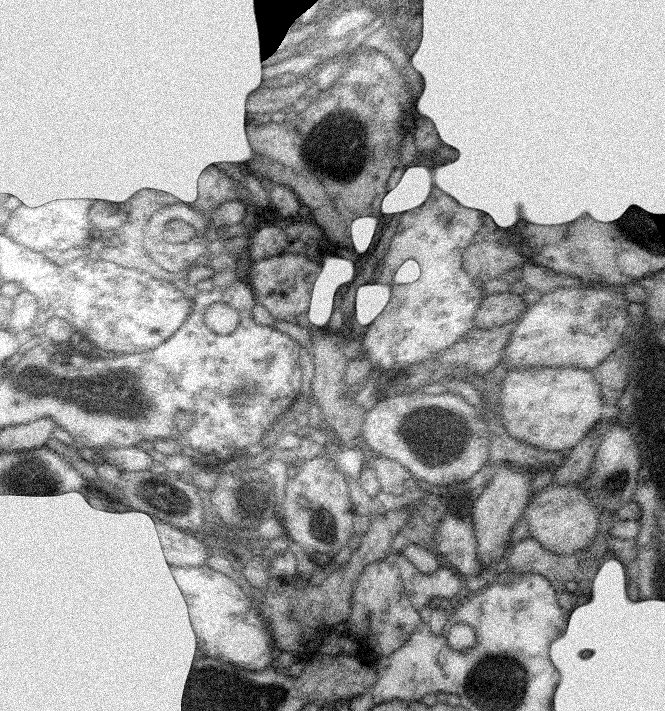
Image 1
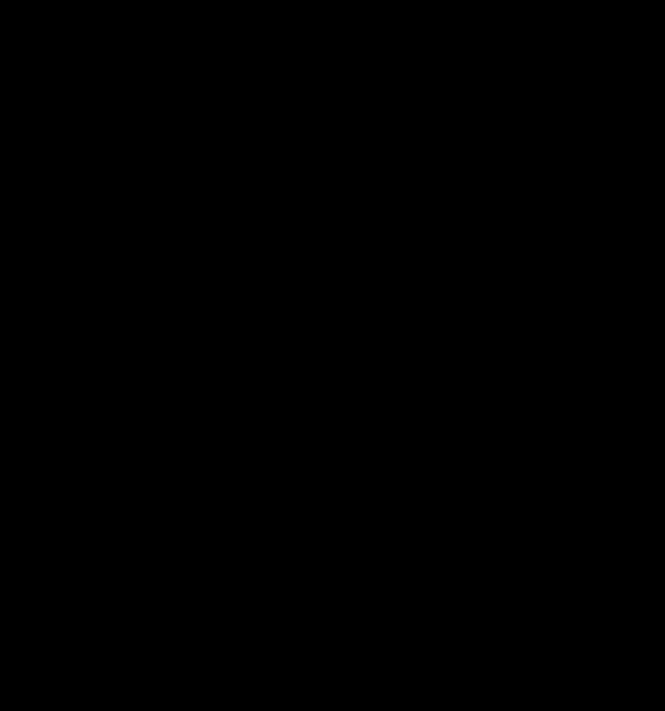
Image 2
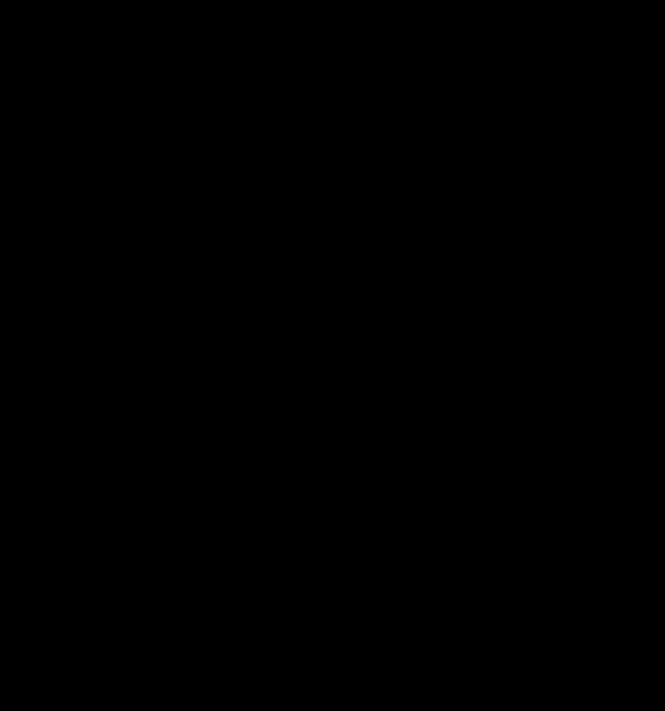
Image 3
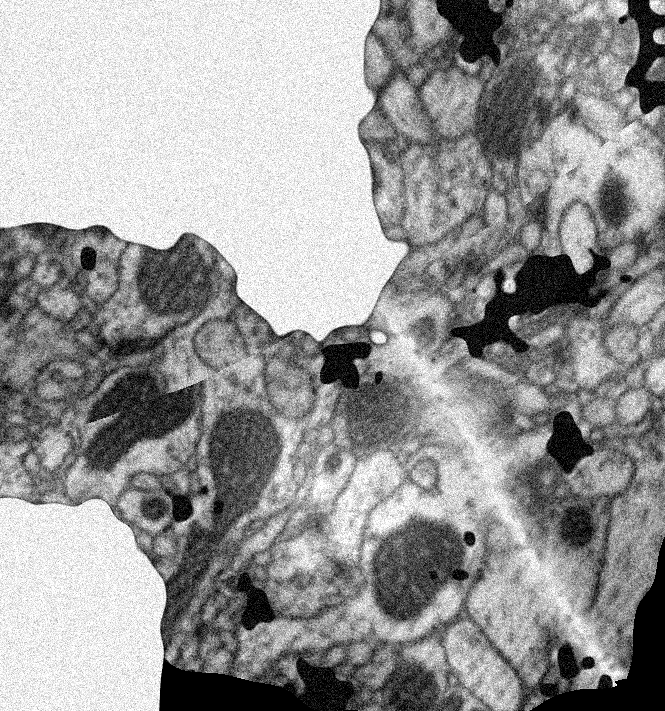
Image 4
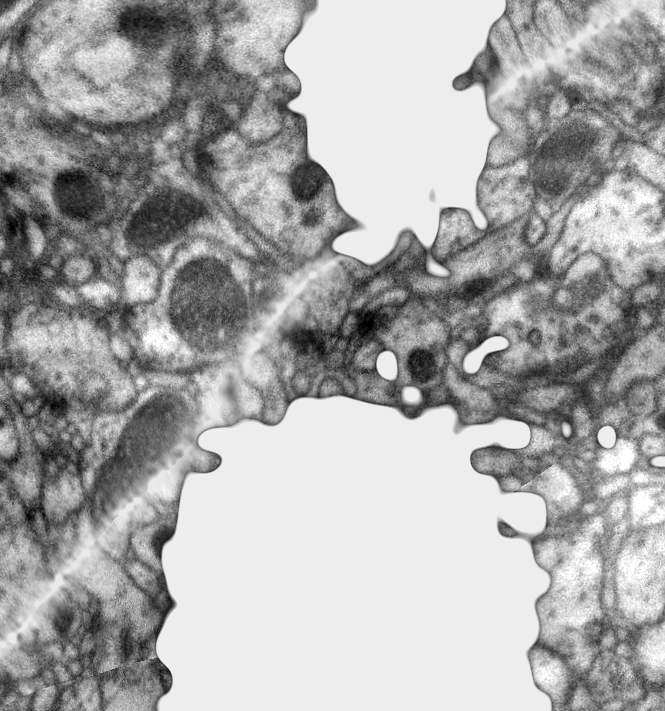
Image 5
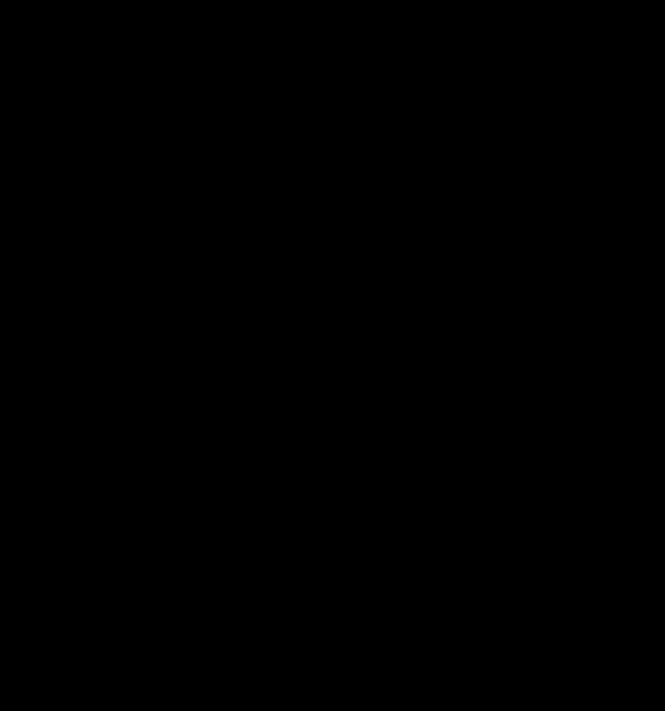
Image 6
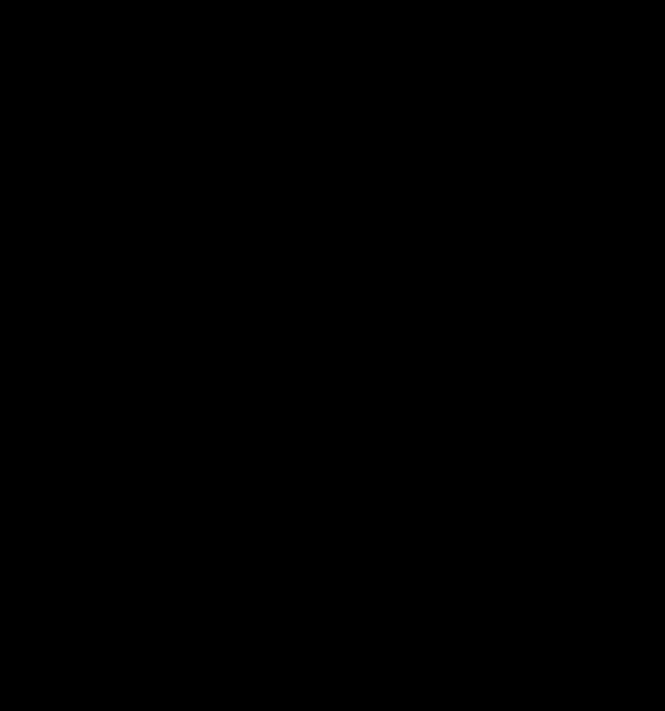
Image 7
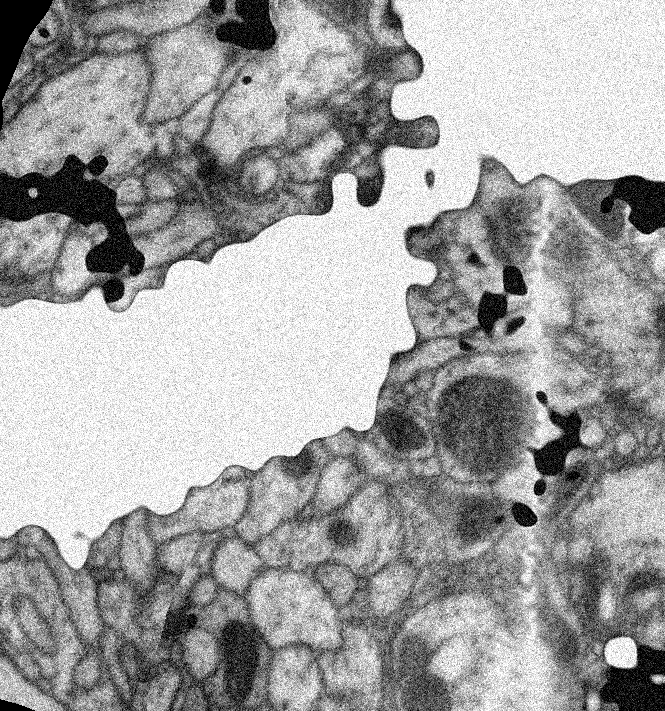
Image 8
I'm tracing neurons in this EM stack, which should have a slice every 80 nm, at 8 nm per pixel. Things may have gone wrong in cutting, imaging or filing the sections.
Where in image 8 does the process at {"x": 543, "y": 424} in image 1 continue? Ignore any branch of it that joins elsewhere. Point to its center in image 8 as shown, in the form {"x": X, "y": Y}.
{"x": 284, "y": 606}

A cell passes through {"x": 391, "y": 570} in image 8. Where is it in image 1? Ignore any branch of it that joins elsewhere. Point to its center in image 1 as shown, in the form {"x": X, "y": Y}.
{"x": 485, "y": 261}

